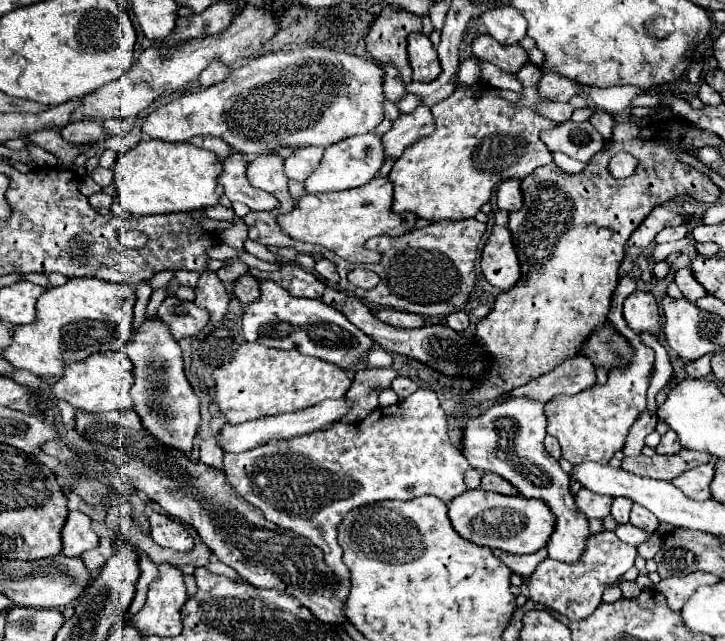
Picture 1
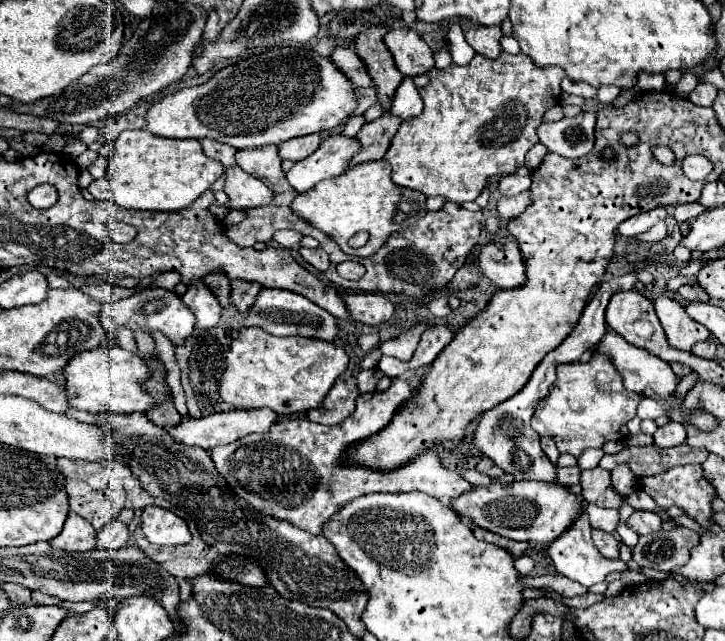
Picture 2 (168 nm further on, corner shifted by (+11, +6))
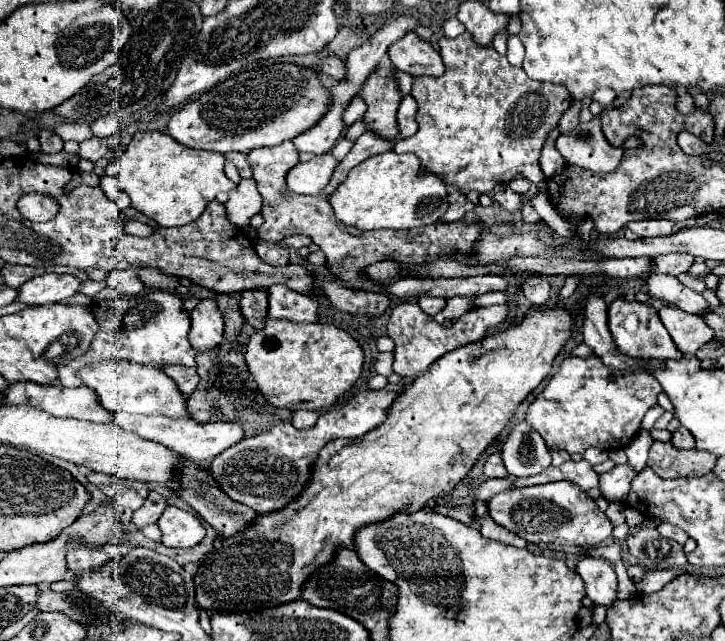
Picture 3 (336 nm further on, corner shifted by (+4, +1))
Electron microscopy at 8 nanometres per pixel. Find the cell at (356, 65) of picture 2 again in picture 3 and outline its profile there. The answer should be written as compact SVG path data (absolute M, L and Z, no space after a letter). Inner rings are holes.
M330 56L330 58L324 58L324 62L320 64L320 70L324 70L324 74L332 76L334 80L344 80L344 60L342 58L336 58L336 56Z

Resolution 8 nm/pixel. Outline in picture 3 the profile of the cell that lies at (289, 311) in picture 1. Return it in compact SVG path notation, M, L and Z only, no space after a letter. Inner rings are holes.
M288 286L268 288L268 316L294 322L318 322L318 302Z

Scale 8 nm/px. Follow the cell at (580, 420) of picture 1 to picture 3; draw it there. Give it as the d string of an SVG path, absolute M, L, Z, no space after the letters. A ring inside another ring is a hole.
M568 356L548 386L530 404L526 422L544 438L548 450L566 450L568 454L582 454L590 446L618 450L628 446L640 430L644 414L656 404L658 394L660 384L642 368L616 370L602 364L598 356L586 360Z

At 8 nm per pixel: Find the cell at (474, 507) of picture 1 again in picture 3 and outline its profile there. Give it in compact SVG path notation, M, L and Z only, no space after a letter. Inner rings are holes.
M568 480L500 492L496 498L488 500L488 508L490 516L500 526L512 530L530 544L552 542L562 546L598 546L610 540L614 530L614 524L598 510L596 502L592 502L584 490Z

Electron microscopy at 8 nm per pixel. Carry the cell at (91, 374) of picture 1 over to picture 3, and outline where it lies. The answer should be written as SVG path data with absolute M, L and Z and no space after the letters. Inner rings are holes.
M104 360L92 366L82 366L78 370L82 382L98 394L100 404L118 414L118 412L136 412L136 414L162 414L170 418L186 418L188 406L184 394L178 390L176 382L166 376L162 370L152 370L150 366L140 366L134 362Z

